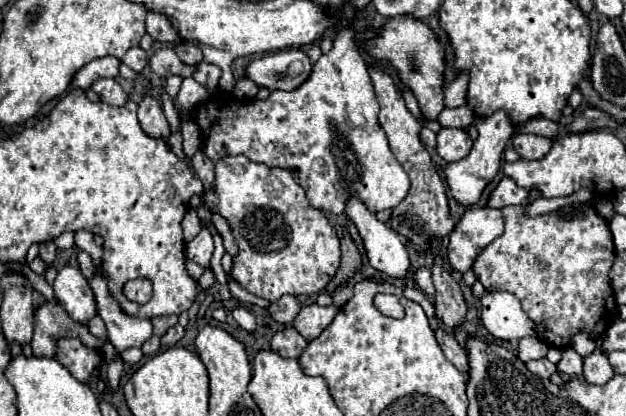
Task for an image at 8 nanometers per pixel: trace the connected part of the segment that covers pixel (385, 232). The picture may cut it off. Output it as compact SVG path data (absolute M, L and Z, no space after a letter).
M356 197L348 199L346 215L352 219L364 241L370 265L388 277L404 279L410 271L410 257L400 237L386 223L378 221Z

